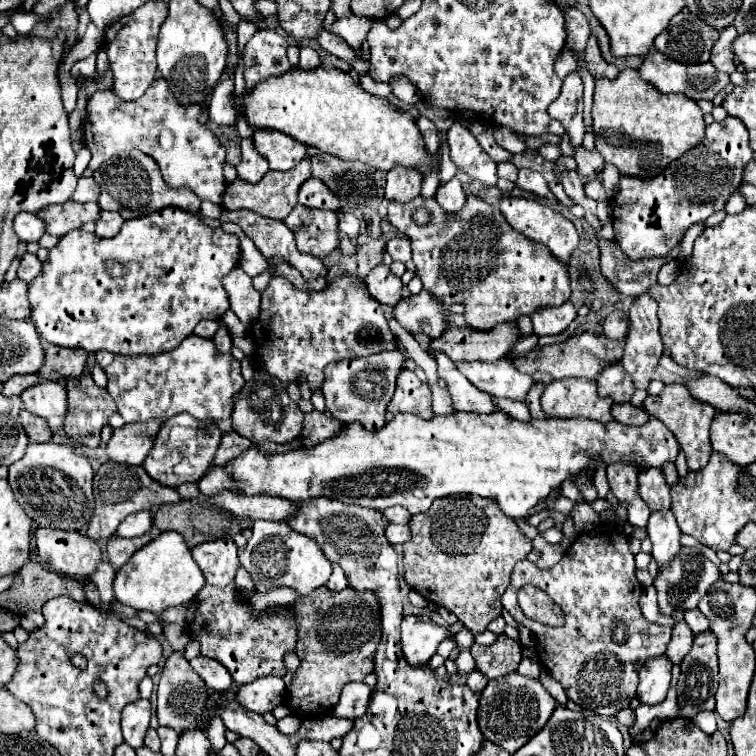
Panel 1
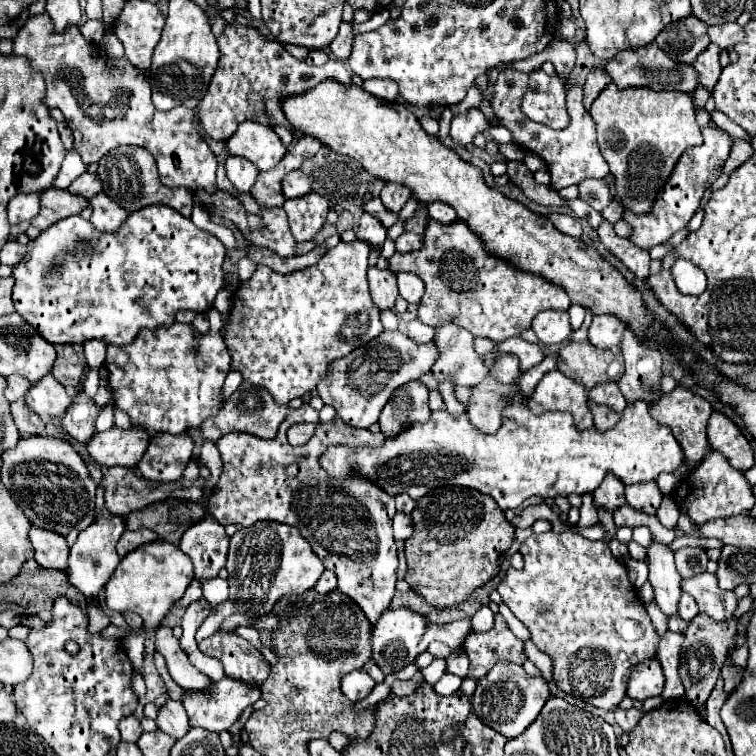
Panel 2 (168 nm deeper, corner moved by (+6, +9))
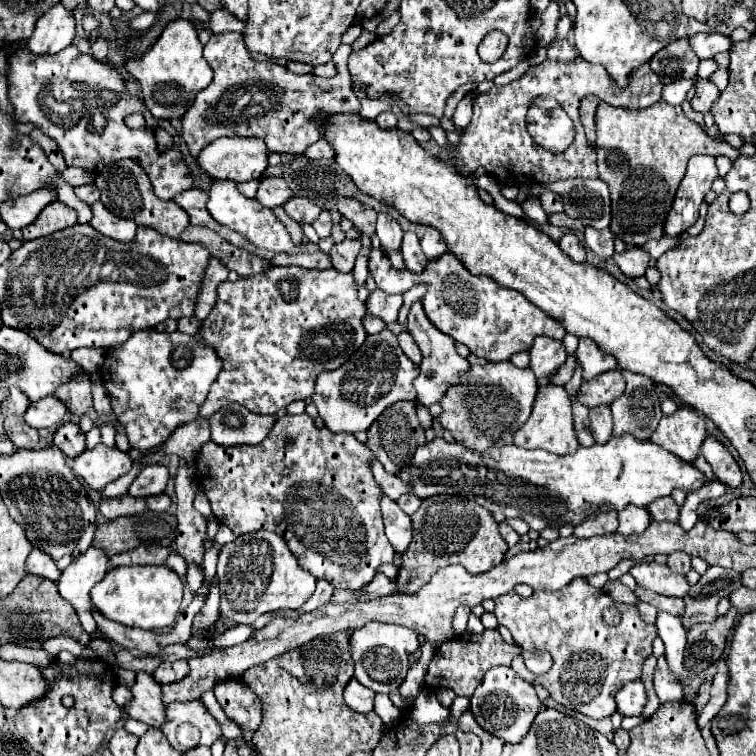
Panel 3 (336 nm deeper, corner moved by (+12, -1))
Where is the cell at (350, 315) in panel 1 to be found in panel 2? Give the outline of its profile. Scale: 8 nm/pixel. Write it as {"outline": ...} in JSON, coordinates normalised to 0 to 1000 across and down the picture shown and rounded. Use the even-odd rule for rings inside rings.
{"outline":[[[479,317],[447,323],[434,331],[421,349],[381,365],[373,365],[354,352],[341,352],[336,365],[320,373],[320,378],[310,386],[310,399],[299,426],[296,452],[307,468],[307,487],[317,489],[323,503],[352,513],[368,534],[381,534],[386,526],[413,519],[442,476],[505,442],[503,407],[495,405],[484,370],[487,333],[489,328]]]}

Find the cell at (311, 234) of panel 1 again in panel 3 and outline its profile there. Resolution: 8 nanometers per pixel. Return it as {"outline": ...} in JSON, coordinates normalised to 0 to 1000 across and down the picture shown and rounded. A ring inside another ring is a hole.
{"outline":[[[386,259],[378,270],[376,278],[392,291],[392,294],[413,294],[418,291],[418,286],[423,283],[423,275],[418,270],[413,270],[407,262],[397,262],[397,259]]]}

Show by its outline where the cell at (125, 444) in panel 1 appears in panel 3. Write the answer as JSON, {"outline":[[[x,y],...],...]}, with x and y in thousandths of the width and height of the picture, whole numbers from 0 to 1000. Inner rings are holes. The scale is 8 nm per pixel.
{"outline":[[[130,587],[122,595],[111,595],[103,606],[95,608],[98,627],[130,651],[135,651],[143,638],[156,635],[172,619],[175,608],[167,598],[159,598],[156,593],[143,593],[138,587]]]}

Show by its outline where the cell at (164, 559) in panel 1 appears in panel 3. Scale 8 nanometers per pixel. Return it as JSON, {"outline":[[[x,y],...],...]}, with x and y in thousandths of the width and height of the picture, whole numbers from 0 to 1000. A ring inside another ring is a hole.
{"outline":[[[222,749],[212,751],[148,751],[127,778],[119,783],[122,799],[146,820],[190,831],[206,833],[228,828],[241,796],[241,770],[230,754]]]}

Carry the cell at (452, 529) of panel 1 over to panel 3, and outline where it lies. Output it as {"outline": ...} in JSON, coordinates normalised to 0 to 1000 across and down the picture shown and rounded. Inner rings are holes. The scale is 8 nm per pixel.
{"outline":[[[577,653],[558,661],[556,675],[545,683],[545,693],[548,714],[532,733],[532,749],[526,759],[529,783],[553,783],[579,751],[593,746],[611,746],[622,759],[643,757],[661,746],[672,730],[672,720],[661,709],[651,680],[616,656]]]}

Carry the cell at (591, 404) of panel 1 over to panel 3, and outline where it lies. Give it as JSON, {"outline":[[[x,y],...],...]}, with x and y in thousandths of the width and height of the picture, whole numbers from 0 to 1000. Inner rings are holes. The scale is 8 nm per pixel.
{"outline":[[[735,508],[714,511],[704,548],[701,548],[698,558],[693,561],[693,566],[688,566],[688,571],[683,571],[680,587],[688,593],[701,593],[701,595],[717,593],[717,595],[725,595],[738,603],[762,598],[765,582],[762,582],[762,571],[757,563],[757,540],[751,534],[751,521],[743,511],[735,511]]]}

